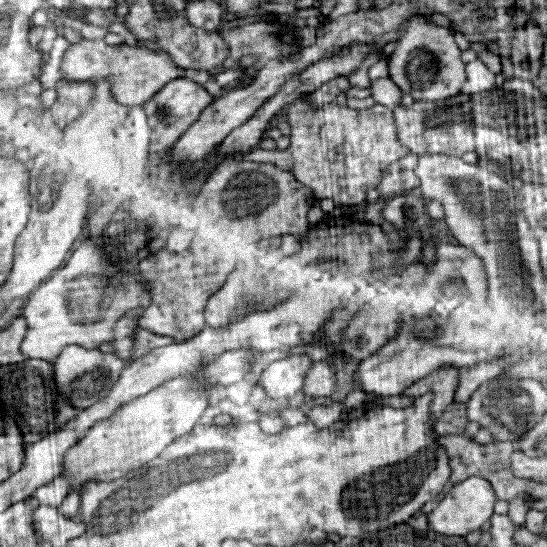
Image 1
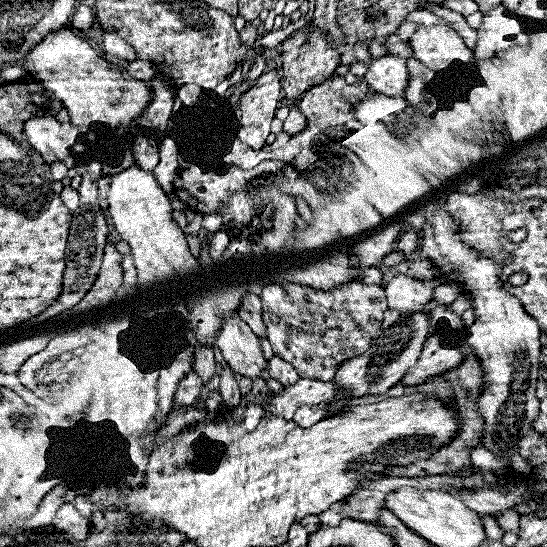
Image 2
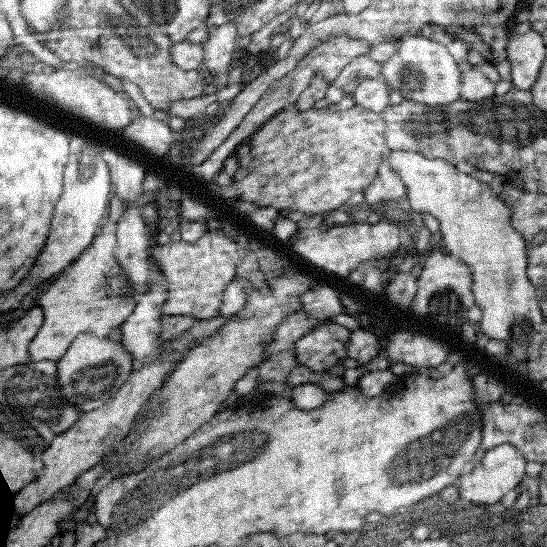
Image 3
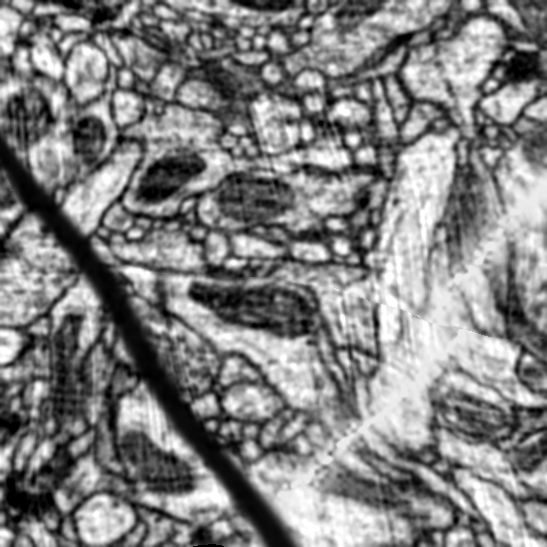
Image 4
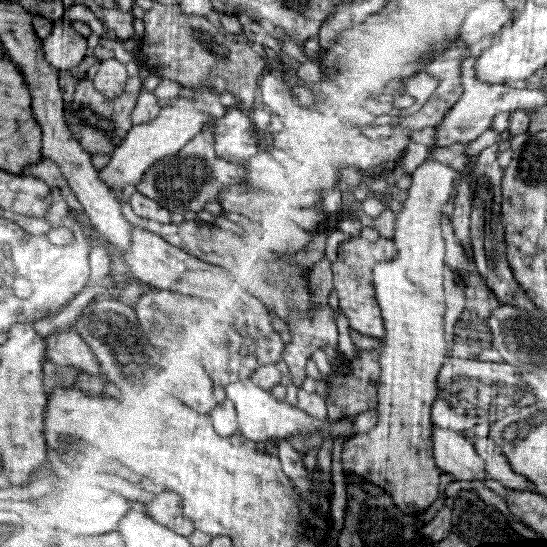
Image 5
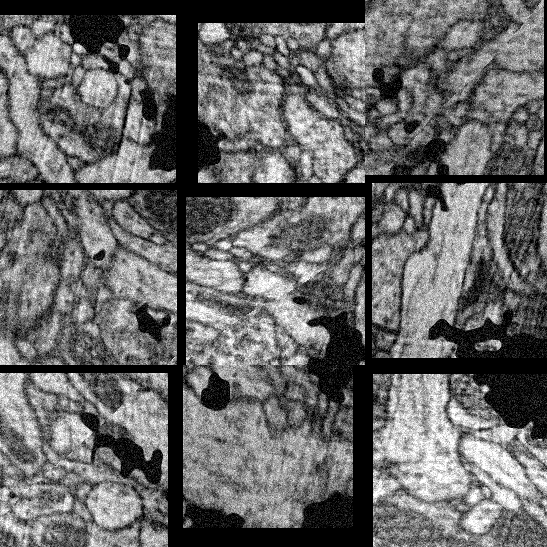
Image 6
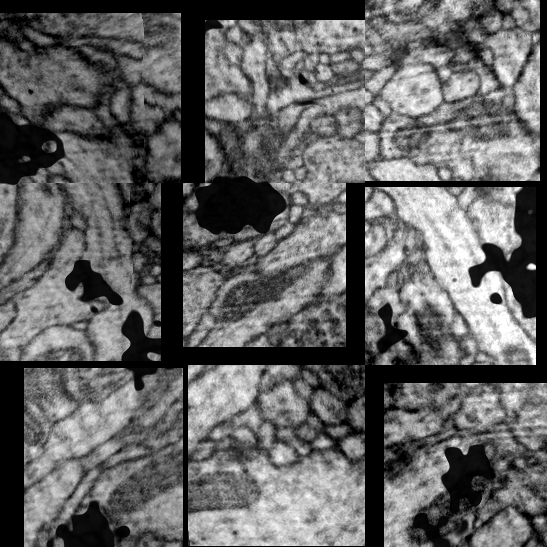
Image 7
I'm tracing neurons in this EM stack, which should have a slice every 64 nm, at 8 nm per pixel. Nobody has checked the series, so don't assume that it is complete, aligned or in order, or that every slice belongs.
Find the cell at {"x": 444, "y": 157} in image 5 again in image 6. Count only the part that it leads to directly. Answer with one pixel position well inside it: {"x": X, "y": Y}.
{"x": 499, "y": 129}

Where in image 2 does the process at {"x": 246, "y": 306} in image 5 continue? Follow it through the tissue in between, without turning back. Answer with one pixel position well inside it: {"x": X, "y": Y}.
{"x": 308, "y": 337}

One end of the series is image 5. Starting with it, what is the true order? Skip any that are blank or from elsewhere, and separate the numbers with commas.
5, 6, 2, 4, 7, 3, 1

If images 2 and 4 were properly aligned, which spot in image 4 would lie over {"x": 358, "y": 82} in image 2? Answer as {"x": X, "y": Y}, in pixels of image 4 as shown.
{"x": 150, "y": 114}

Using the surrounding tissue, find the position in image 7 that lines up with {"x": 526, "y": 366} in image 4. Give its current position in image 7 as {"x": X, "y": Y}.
{"x": 7, "y": 313}

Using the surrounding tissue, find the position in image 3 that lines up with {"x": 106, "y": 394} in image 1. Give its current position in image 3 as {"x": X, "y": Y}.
{"x": 120, "y": 389}

